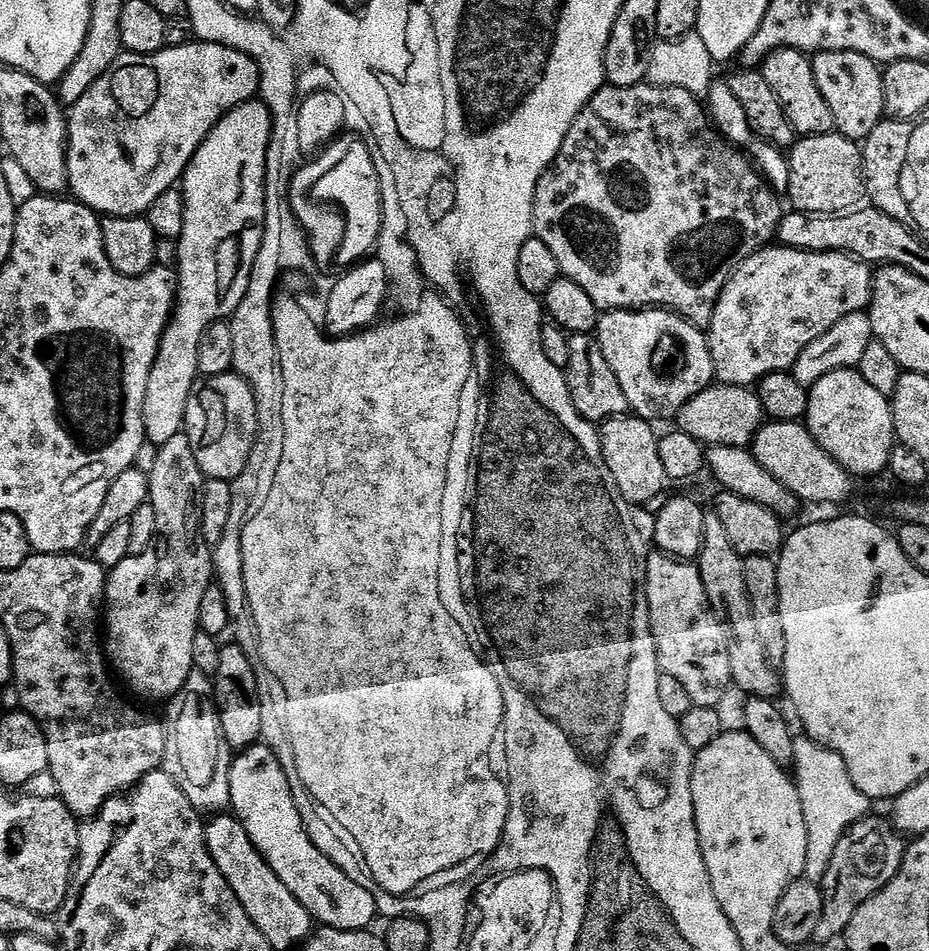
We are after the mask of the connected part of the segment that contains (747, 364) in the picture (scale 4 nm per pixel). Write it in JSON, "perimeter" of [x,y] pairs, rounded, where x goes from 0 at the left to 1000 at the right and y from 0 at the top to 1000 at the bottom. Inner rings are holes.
{"perimeter":[[[823,259],[811,265],[793,280],[779,304],[775,306],[775,312],[769,322],[760,352],[766,384],[771,390],[770,399],[776,404],[803,408],[817,405],[825,393],[851,389],[859,372],[863,372],[863,368],[868,368],[868,364],[872,364],[872,360],[876,360],[881,351],[889,351],[889,347],[893,347],[898,339],[920,328],[929,328],[939,319],[940,287],[931,284],[929,273],[922,273],[920,269],[913,269],[909,265],[870,265],[856,259],[849,259],[848,262],[831,260]],[[909,307],[917,307],[921,314],[910,324]]]}

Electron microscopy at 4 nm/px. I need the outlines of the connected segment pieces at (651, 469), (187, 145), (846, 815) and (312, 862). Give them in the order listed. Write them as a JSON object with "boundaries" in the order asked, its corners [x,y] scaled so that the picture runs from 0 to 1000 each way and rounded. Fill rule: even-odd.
{"boundaries":[[[[684,435],[660,437],[644,450],[648,482],[652,482],[654,498],[665,511],[670,524],[681,532],[698,530],[706,525],[709,527],[716,521],[715,509],[720,508],[717,494],[713,494],[713,482],[708,482],[708,454],[702,450],[705,449],[699,443]]],[[[206,44],[207,46],[194,46],[191,50],[178,48],[172,55],[164,59],[150,59],[143,55],[133,55],[125,60],[121,68],[100,86],[94,98],[83,109],[76,110],[72,119],[73,128],[73,198],[76,205],[94,219],[104,225],[118,227],[149,227],[158,224],[159,218],[167,212],[175,202],[182,201],[185,193],[197,186],[202,178],[202,171],[211,160],[212,154],[224,143],[226,136],[238,126],[249,114],[272,104],[280,95],[280,75],[278,69],[265,57],[256,53],[248,53],[238,46],[221,46],[219,44]]],[[[861,772],[853,780],[851,807],[857,807],[855,811],[855,823],[859,831],[859,839],[863,843],[863,856],[868,860],[868,911],[865,921],[875,927],[886,926],[889,915],[893,911],[893,902],[898,898],[898,890],[902,890],[902,881],[919,864],[924,864],[929,858],[935,857],[936,842],[934,838],[928,836],[924,826],[915,818],[911,810],[911,801],[902,793],[898,793],[892,787],[886,787],[884,782],[878,782],[870,777],[869,773]]],[[[276,780],[262,788],[258,795],[250,803],[250,809],[245,812],[245,837],[250,840],[249,853],[252,855],[258,868],[265,873],[269,885],[280,895],[280,901],[304,923],[308,936],[329,953],[329,957],[335,961],[337,968],[343,970],[351,976],[363,976],[364,978],[377,978],[378,980],[390,980],[402,975],[400,966],[406,966],[407,960],[403,953],[403,944],[390,932],[377,927],[338,885],[334,885],[332,874],[327,872],[327,865],[323,859],[321,848],[314,838],[314,820],[306,813],[306,808],[301,804],[301,799],[284,783],[284,780]]]]}

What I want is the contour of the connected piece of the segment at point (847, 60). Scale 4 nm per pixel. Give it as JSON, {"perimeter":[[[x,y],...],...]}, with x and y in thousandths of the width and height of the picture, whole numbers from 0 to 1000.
{"perimeter":[[[879,55],[873,60],[876,82],[881,86],[881,95],[885,95],[885,103],[896,113],[899,138],[912,147],[929,149],[948,126],[953,125],[952,117],[952,77],[948,68],[922,55]]]}

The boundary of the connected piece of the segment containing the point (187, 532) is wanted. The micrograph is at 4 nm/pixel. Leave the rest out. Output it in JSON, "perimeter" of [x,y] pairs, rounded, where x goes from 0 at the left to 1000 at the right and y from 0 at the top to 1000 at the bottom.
{"perimeter":[[[195,456],[183,461],[183,465],[171,468],[168,485],[165,486],[164,492],[159,496],[159,525],[158,529],[164,530],[161,542],[168,558],[164,566],[164,571],[155,580],[139,583],[131,591],[127,591],[127,595],[119,598],[114,606],[114,636],[116,640],[112,644],[112,656],[116,659],[116,677],[114,673],[114,690],[118,695],[119,701],[130,707],[138,714],[138,719],[151,732],[156,732],[159,736],[180,737],[189,731],[199,722],[205,708],[208,706],[207,688],[209,686],[209,671],[213,664],[215,651],[213,650],[213,633],[217,631],[217,625],[224,618],[226,611],[229,609],[228,586],[226,584],[225,573],[220,570],[220,560],[215,557],[215,524],[221,507],[220,495],[213,490],[213,486],[209,482],[209,473],[205,469],[201,457]]]}

